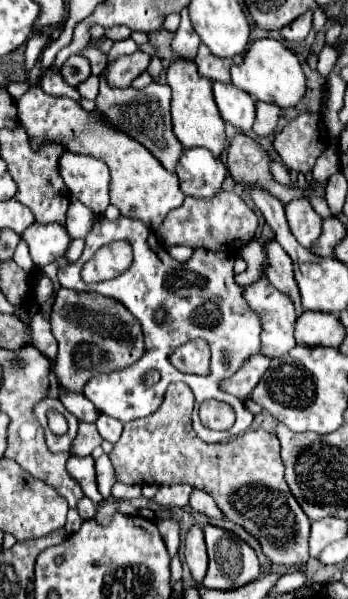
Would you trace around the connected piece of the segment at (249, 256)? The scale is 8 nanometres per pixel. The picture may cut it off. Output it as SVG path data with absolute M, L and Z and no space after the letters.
M250 241L237 252L237 255L247 263L246 272L234 274L234 280L240 286L246 286L248 282L258 280L258 276L264 274L264 266L262 264L266 262L266 256L264 256L263 246L258 241Z

